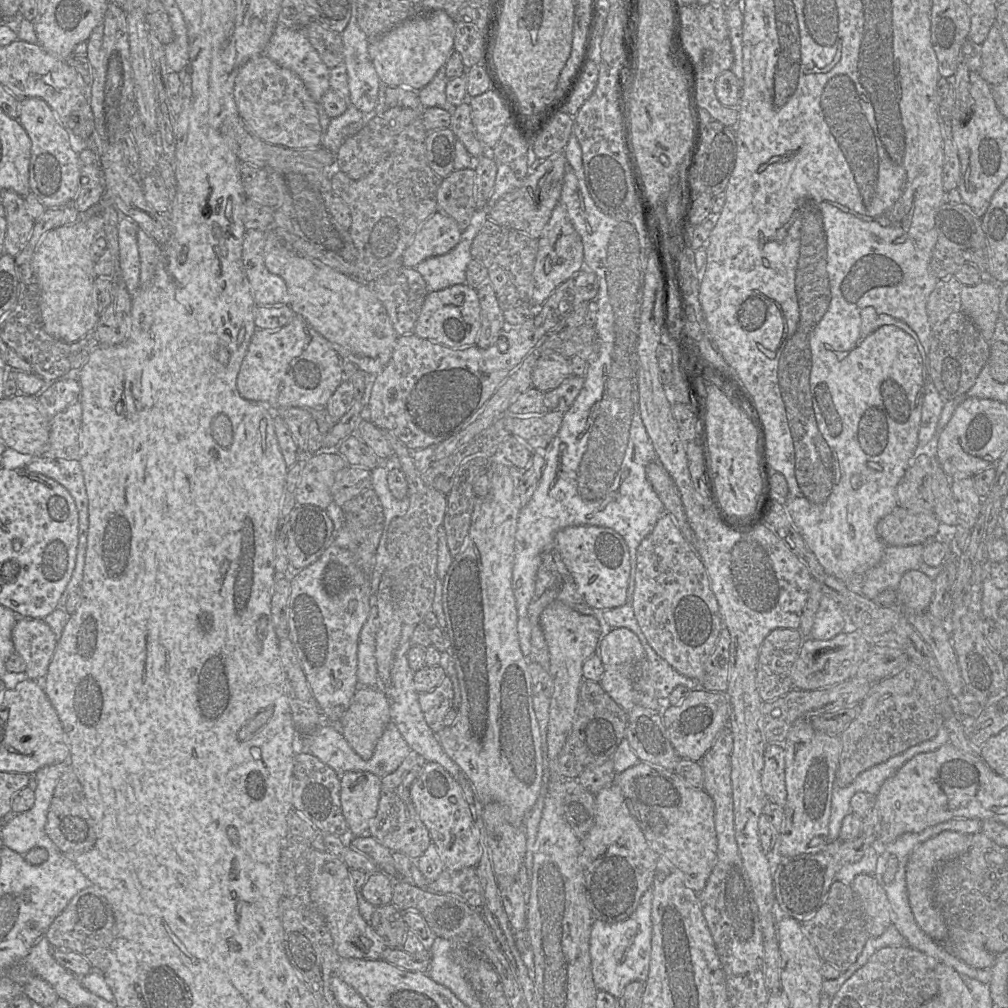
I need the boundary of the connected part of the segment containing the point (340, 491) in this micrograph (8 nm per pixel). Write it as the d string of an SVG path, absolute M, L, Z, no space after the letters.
M347 466L338 471L331 487L333 503L343 506L366 489L372 488L372 471L367 467Z

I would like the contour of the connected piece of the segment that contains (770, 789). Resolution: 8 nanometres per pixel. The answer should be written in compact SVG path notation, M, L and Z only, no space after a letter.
M768 744L764 752L761 784L768 801L783 808L786 804L785 751L782 744Z

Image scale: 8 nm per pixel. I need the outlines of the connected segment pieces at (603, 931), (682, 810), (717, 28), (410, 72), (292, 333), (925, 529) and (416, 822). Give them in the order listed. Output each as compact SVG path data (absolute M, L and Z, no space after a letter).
M648 890L627 920L607 923L595 920L590 937L590 956L593 981L599 991L606 991L619 999L625 987L633 981L645 982L648 977L651 959L652 891Z
M645 762L616 773L614 784L620 789L625 805L649 847L678 869L687 888L700 893L717 857L712 798L704 789L696 790L686 785L673 771Z
M714 3L706 5L685 5L681 8L682 30L681 38L685 50L691 56L697 72L697 101L713 119L725 126L737 125L739 110L737 107L723 105L716 96L715 82L720 74L730 70L733 64L733 50L725 7Z
M443 10L412 17L383 35L371 38L368 53L384 86L405 87L419 91L442 70L454 51L456 20Z
M295 315L287 325L281 328L255 331L241 363L236 384L240 395L252 402L274 409L289 407L314 409L326 406L342 380L340 354L303 317Z
M897 506L877 524L877 532L886 546L909 546L923 544L935 537L941 522L933 512L911 511Z
M411 752L401 765L381 778L381 792L375 817L370 821L368 836L376 839L390 851L397 851L417 860L432 844L428 829L420 819L411 797L411 786L427 761L416 752Z

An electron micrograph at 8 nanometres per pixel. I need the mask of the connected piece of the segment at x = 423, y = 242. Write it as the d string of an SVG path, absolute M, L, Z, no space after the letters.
M437 211L419 228L402 255L406 267L416 267L427 258L451 251L460 241L462 230L449 215Z

